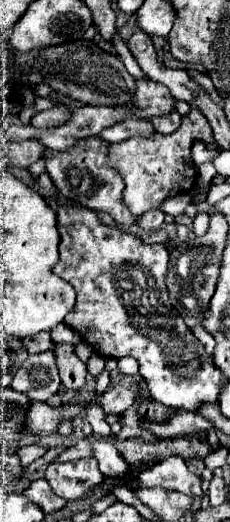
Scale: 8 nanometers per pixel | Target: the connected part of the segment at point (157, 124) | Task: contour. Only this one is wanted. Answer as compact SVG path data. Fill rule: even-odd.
M172 111L172 113L164 115L164 117L154 117L154 119L150 119L150 121L154 123L154 129L156 129L158 133L162 133L162 135L174 133L174 131L180 127L180 115L178 115L178 111Z

